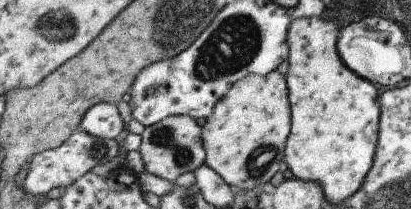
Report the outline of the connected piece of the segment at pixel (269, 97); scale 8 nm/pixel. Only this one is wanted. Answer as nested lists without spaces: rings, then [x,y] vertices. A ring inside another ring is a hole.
[[[279,70],[267,76],[250,74],[235,82],[217,104],[203,126],[206,164],[223,176],[236,191],[251,190],[269,183],[286,159],[287,138],[293,120],[290,88]]]

